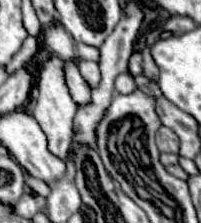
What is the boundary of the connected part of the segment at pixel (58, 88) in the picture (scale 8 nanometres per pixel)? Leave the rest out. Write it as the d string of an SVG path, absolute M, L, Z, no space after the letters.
M52 55L48 61L44 61L40 65L40 71L38 71L38 77L36 77L36 87L38 87L40 95L38 95L36 105L32 109L32 117L38 121L38 125L46 133L50 151L54 155L58 155L60 159L66 159L66 153L68 153L68 147L70 147L70 141L72 141L72 133L74 133L72 131L72 121L74 121L76 111L78 111L78 105L70 97L70 91L68 91L66 79L64 79L64 61L60 57Z

